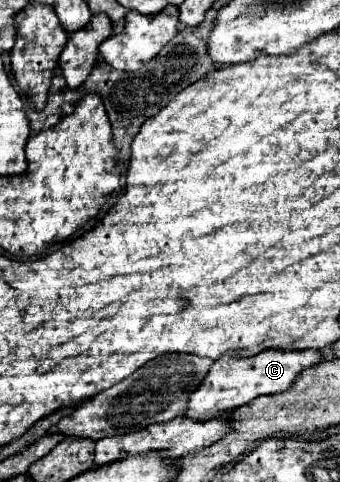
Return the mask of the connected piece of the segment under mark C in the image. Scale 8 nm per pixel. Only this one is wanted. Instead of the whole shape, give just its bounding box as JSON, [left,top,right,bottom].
[186,349,322,421]

